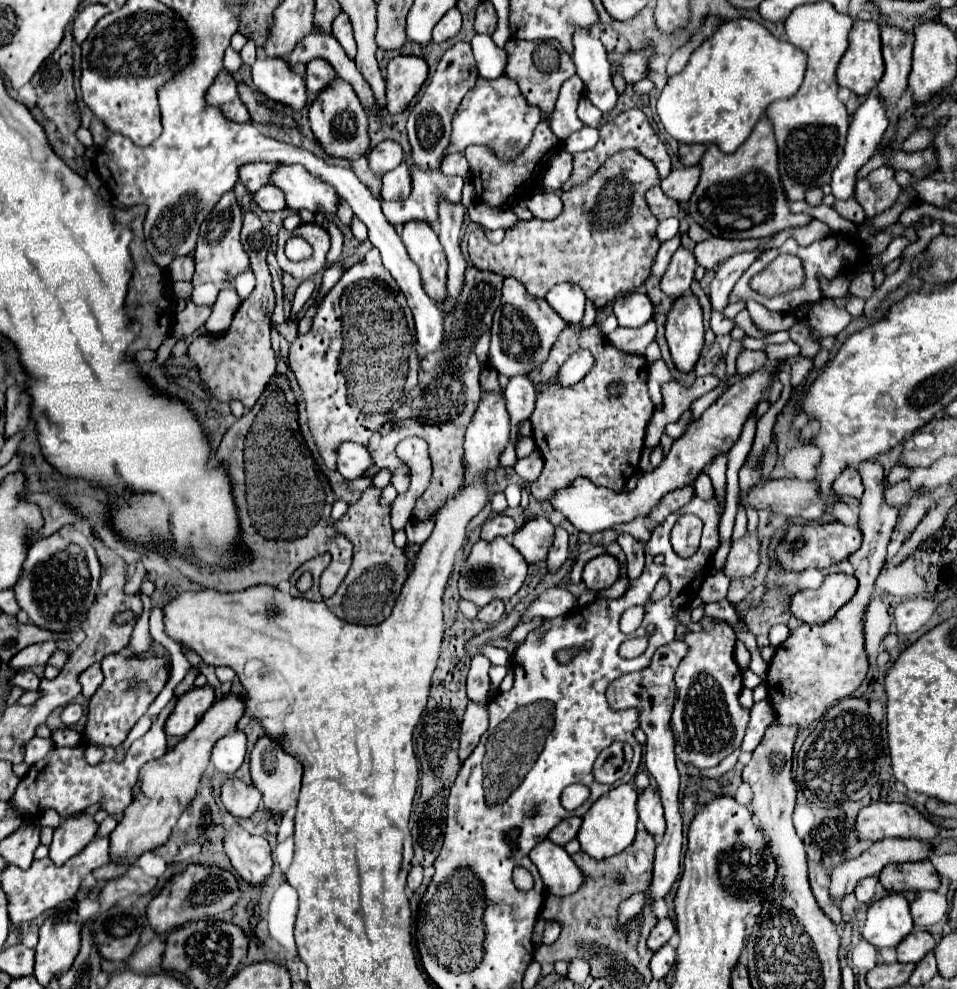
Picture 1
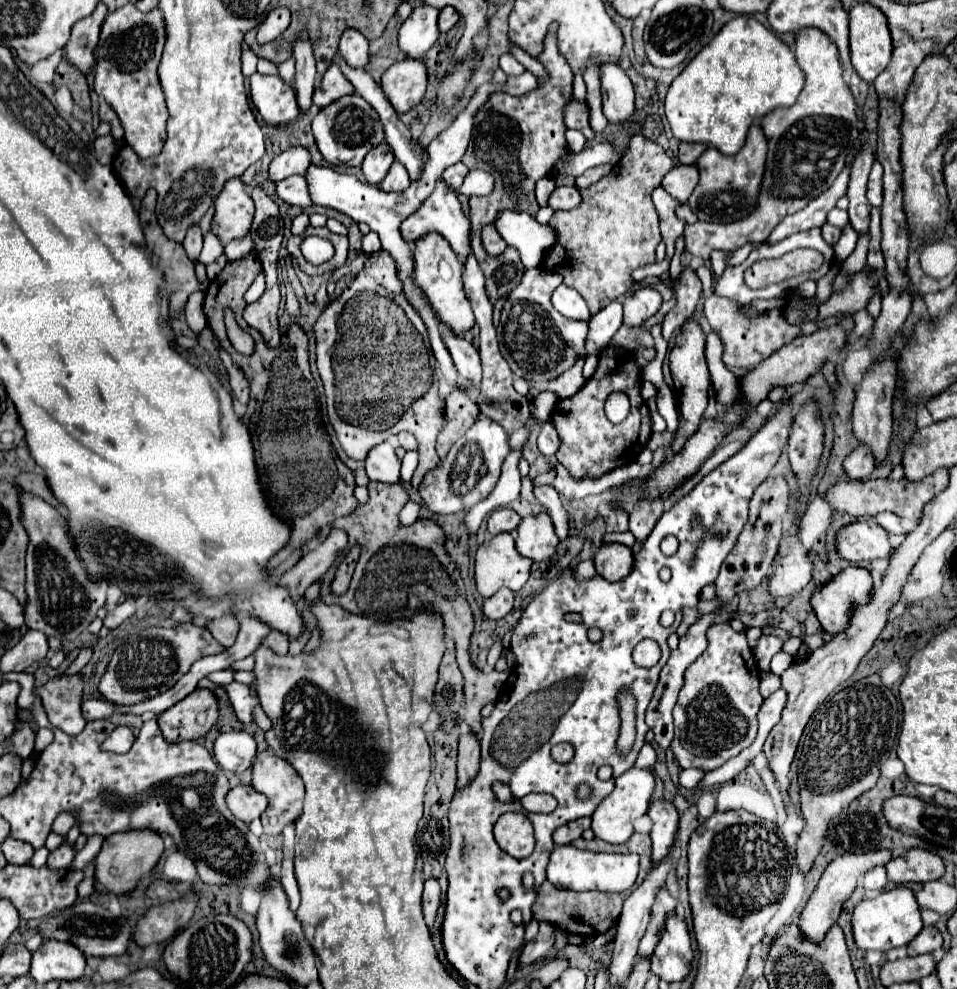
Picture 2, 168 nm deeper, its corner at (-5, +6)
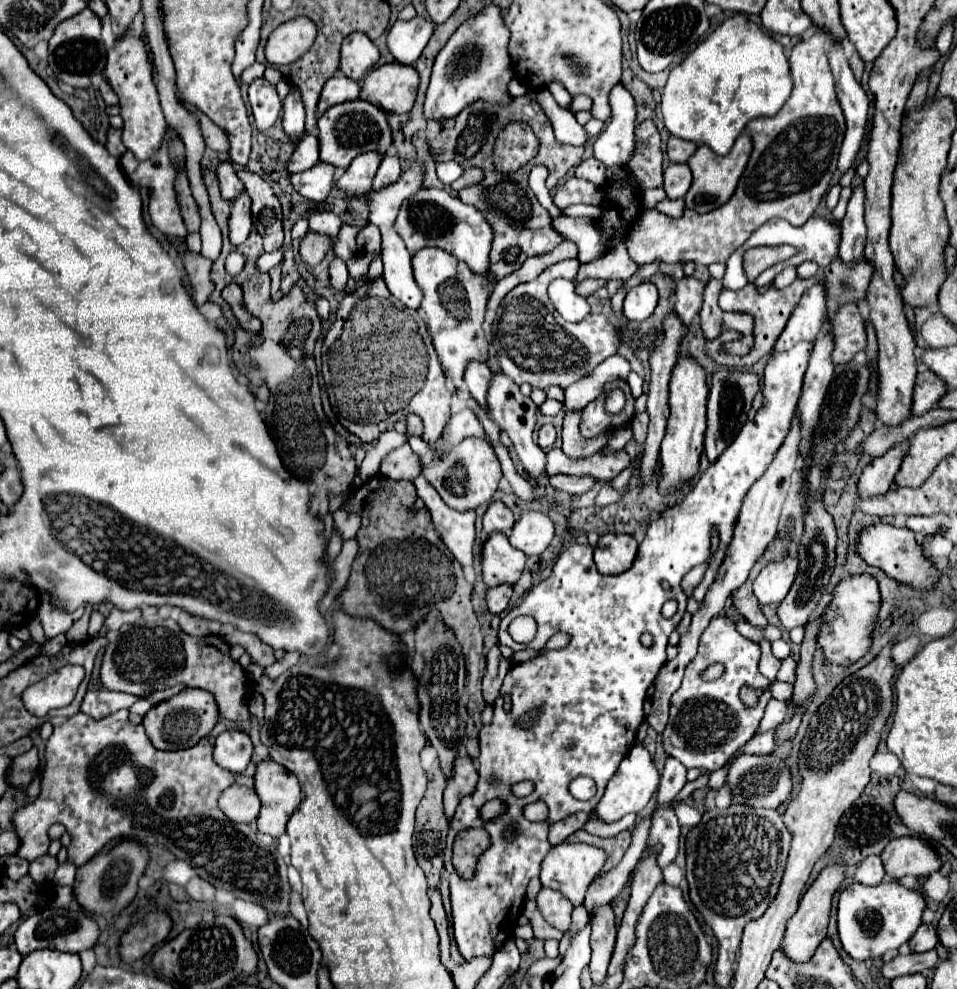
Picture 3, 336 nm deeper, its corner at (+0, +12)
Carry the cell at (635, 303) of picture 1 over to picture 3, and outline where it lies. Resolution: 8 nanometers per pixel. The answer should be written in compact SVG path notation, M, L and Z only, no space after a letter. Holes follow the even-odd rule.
M642 282L626 294L624 300L624 316L630 322L646 320L658 304L658 290L652 282Z

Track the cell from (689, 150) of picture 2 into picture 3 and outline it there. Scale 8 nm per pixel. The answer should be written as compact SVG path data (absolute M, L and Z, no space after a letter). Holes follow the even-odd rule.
M670 136L670 140L668 140L668 158L670 158L670 162L680 162L680 164L684 164L694 152L696 152L696 148L698 148L698 144L694 144L694 142L686 142L686 140L680 140L680 138L674 138L674 136Z

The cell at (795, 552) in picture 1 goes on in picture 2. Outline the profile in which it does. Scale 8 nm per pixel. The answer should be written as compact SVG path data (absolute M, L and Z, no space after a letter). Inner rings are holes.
M861 520L837 530L835 550L841 558L857 564L861 560L887 558L891 552L891 544L887 540L887 532L879 524L871 520Z

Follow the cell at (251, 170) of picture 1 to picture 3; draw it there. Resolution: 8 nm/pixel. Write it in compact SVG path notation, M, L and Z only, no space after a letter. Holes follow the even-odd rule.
M308 134L300 140L298 148L292 152L292 158L288 162L288 170L294 172L304 172L310 170L312 166L316 166L320 162L318 158L318 138L314 134Z

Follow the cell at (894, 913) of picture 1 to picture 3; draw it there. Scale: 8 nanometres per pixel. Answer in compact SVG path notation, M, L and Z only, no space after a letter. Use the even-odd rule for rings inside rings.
M854 882L838 898L838 936L842 948L854 960L882 958L886 952L900 948L912 938L922 924L924 908L924 896L898 882L878 886L862 886L860 882Z

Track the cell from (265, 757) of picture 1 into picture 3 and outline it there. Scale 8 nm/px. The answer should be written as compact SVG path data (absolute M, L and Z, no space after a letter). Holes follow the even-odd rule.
M264 760L256 768L254 788L262 802L256 820L258 830L272 838L282 836L288 818L302 800L298 778L292 772L286 772L280 764Z

